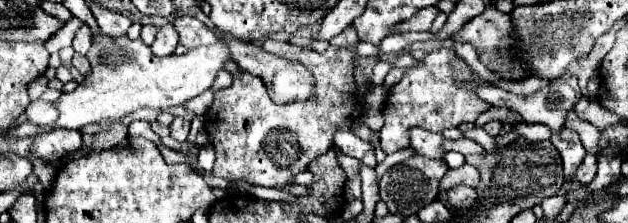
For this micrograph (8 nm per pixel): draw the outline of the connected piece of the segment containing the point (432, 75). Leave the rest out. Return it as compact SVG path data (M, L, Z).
M438 49L428 53L416 67L408 67L398 85L388 91L388 101L384 107L384 127L380 129L380 147L384 153L394 153L408 147L410 127L424 127L426 131L444 131L458 127L460 123L474 123L480 113L490 105L474 97L470 89L458 89L454 85L454 73L450 73L450 53L448 49Z

